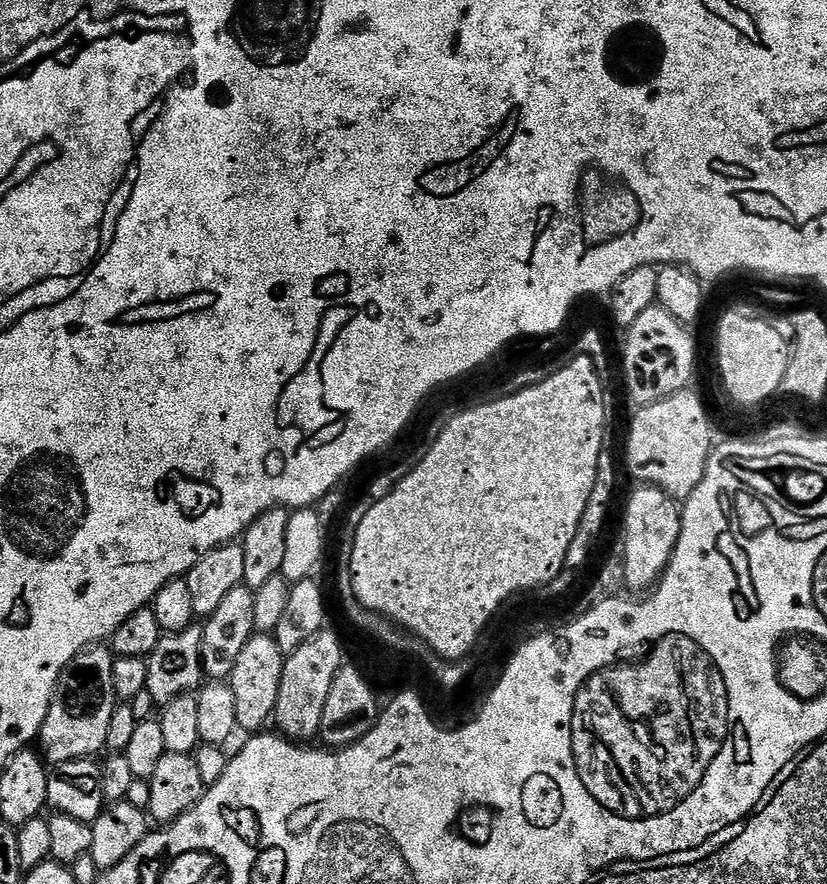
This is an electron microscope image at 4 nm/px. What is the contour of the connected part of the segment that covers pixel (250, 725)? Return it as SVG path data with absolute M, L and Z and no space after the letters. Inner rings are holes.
M254 634L248 639L246 646L242 646L242 654L238 654L238 662L234 662L230 677L237 729L245 728L245 733L256 734L263 729L260 727L267 720L269 723L273 719L285 659L286 653L280 649L272 634Z

